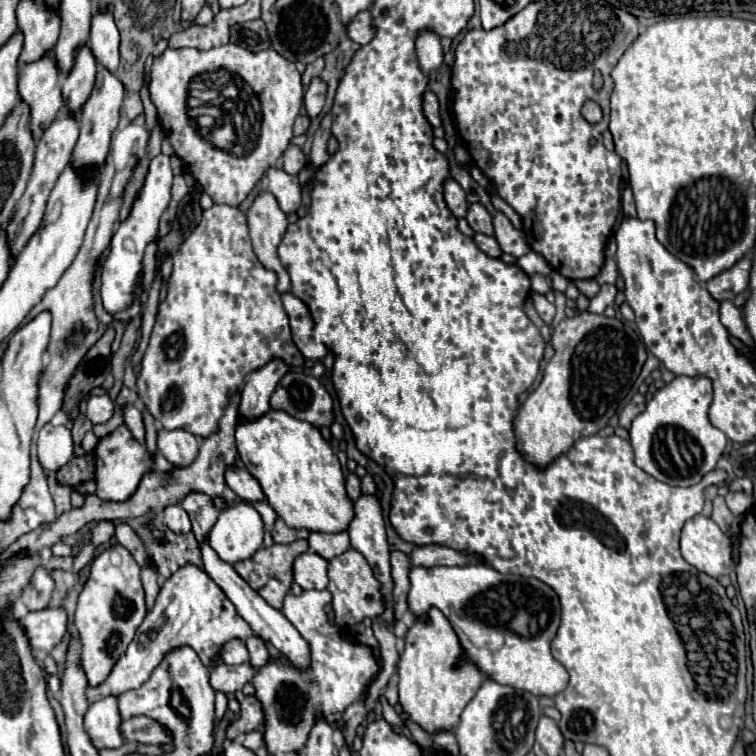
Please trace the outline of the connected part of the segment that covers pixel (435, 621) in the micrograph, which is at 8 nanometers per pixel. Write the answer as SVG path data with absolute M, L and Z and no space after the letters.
M439 609L429 611L427 623L415 621L405 637L405 651L401 653L397 669L399 703L409 719L429 735L451 731L465 705L475 697L477 689L485 681L483 673L473 665L465 665L461 669L453 667L459 653L459 639Z

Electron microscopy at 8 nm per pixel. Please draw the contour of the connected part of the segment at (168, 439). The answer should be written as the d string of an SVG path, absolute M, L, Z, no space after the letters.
M159 429L157 449L159 449L159 453L163 453L167 457L167 461L171 461L173 465L179 465L179 467L193 463L199 453L195 435L183 431L183 429L173 429L173 431Z

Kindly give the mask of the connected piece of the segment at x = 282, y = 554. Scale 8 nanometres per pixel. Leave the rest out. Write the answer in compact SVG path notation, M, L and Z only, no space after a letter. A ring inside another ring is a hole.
M297 539L297 541L293 541L293 543L289 543L289 545L271 545L271 547L263 547L263 549L259 549L253 557L249 557L249 559L245 559L245 561L239 561L237 565L235 565L235 571L271 605L271 607L275 607L275 609L281 609L281 605L283 605L283 597L285 597L285 593L289 591L289 587L291 587L291 581L293 581L293 561L295 561L295 557L297 555L301 555L301 553L305 553L307 551L307 547L309 547L309 543L305 541L305 539ZM251 571L255 571L257 575L259 575L259 579L257 581L253 581L249 575L251 575Z

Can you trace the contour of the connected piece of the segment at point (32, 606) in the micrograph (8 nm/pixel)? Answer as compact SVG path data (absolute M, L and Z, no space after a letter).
M37 567L29 585L23 589L21 601L27 605L29 611L39 611L49 605L51 593L53 593L53 577L45 567Z

